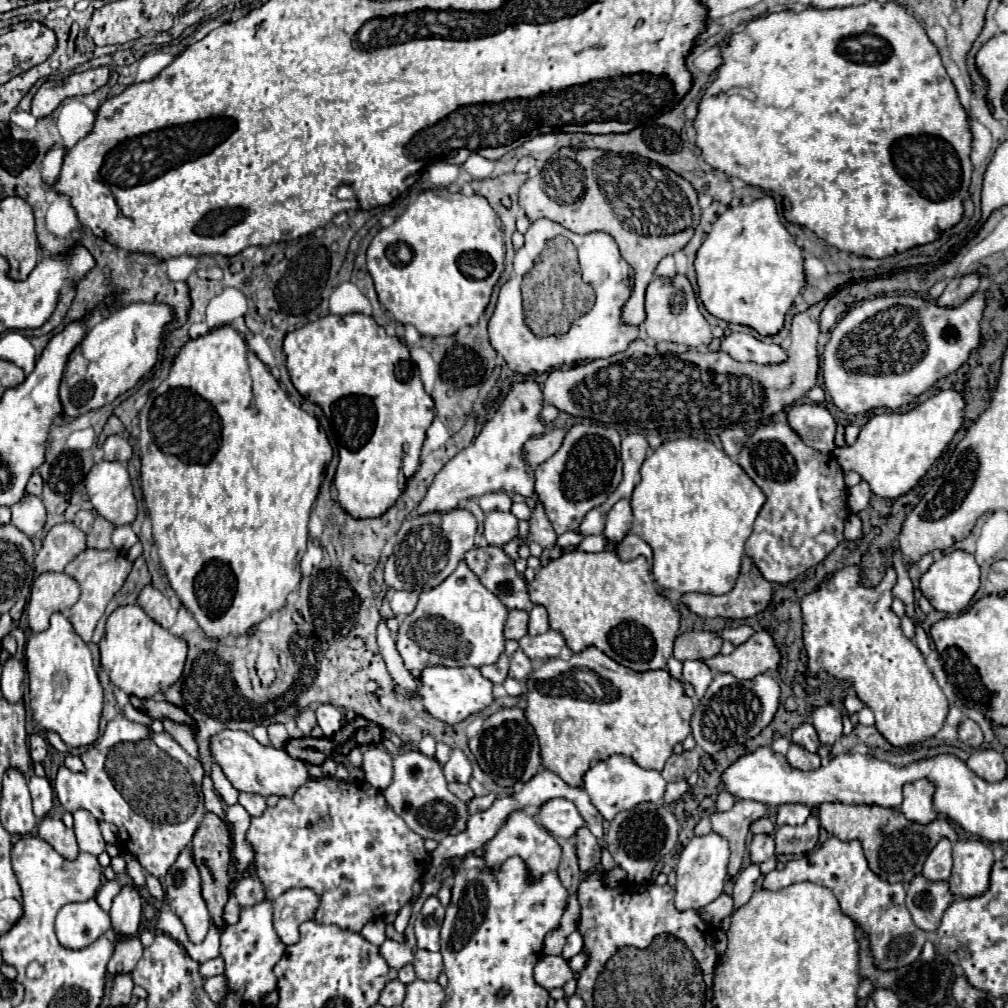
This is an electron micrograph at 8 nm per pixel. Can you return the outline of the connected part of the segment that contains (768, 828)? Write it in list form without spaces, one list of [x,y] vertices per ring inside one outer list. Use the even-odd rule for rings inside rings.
[[[760,818],[750,826],[750,830],[752,830],[752,834],[772,834],[776,830],[776,826],[772,824],[770,818]]]

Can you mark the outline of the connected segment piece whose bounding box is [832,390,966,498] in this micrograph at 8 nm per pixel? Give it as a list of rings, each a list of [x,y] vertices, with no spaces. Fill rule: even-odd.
[[[940,390],[936,396],[904,414],[885,412],[873,415],[852,446],[834,448],[832,454],[840,462],[842,470],[858,472],[876,496],[900,498],[920,482],[920,478],[950,444],[964,422],[964,406],[966,400],[960,392]]]

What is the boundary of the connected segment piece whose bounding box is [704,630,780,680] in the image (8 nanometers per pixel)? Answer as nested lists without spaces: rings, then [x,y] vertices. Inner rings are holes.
[[[760,630],[744,644],[738,644],[728,656],[714,656],[704,660],[712,670],[730,672],[740,680],[750,680],[762,672],[776,672],[780,664],[780,652],[770,632]]]

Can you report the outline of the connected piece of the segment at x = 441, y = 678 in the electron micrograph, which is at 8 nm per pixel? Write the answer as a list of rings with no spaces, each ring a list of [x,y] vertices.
[[[428,666],[420,672],[418,678],[418,698],[428,714],[434,718],[446,722],[446,724],[456,724],[462,722],[464,718],[478,714],[486,706],[492,704],[492,682],[488,682],[478,668],[446,668],[446,666]]]

